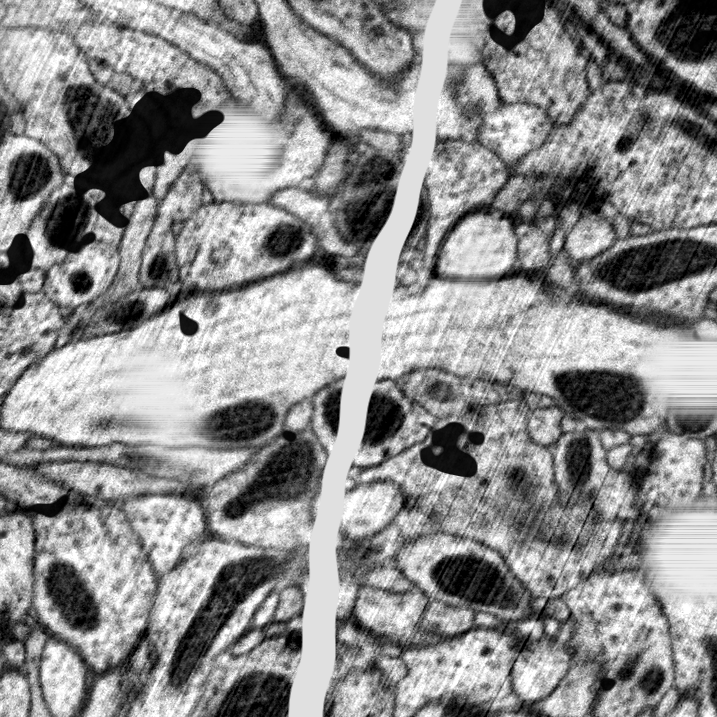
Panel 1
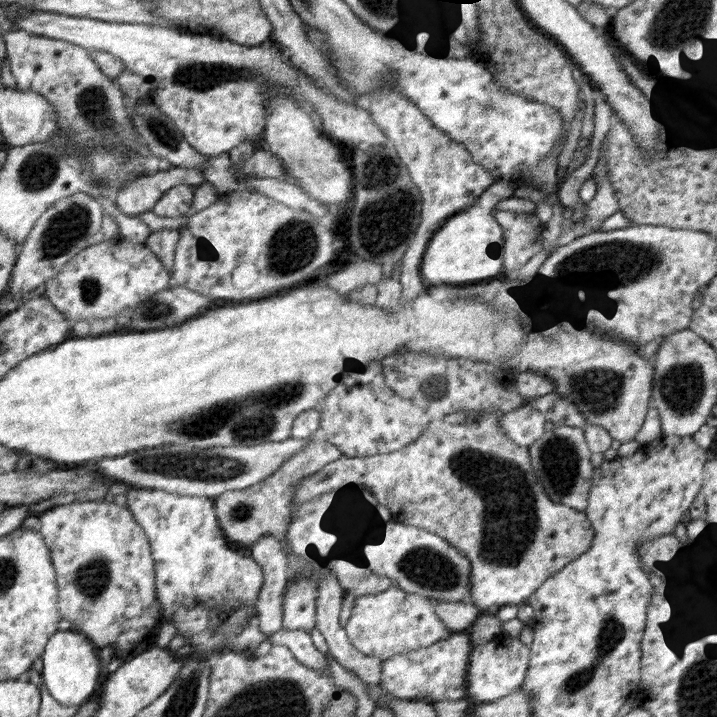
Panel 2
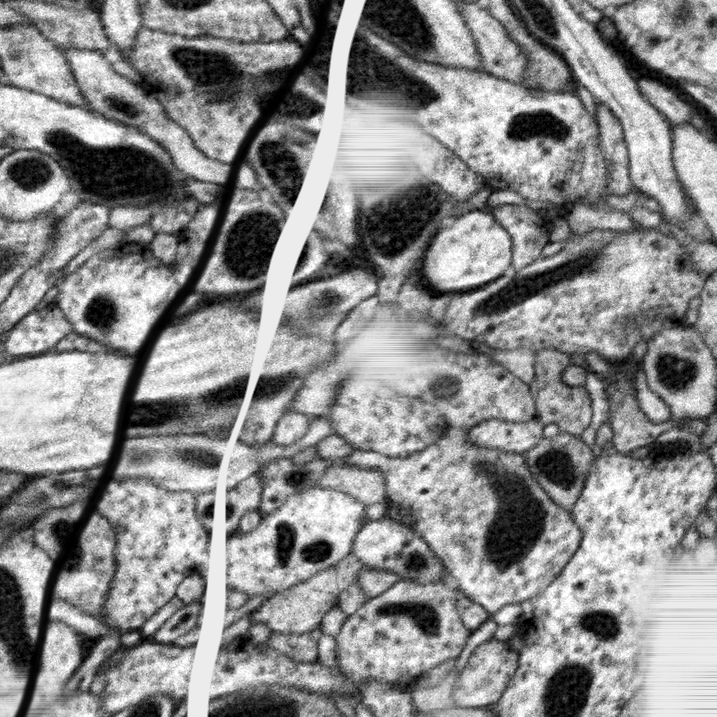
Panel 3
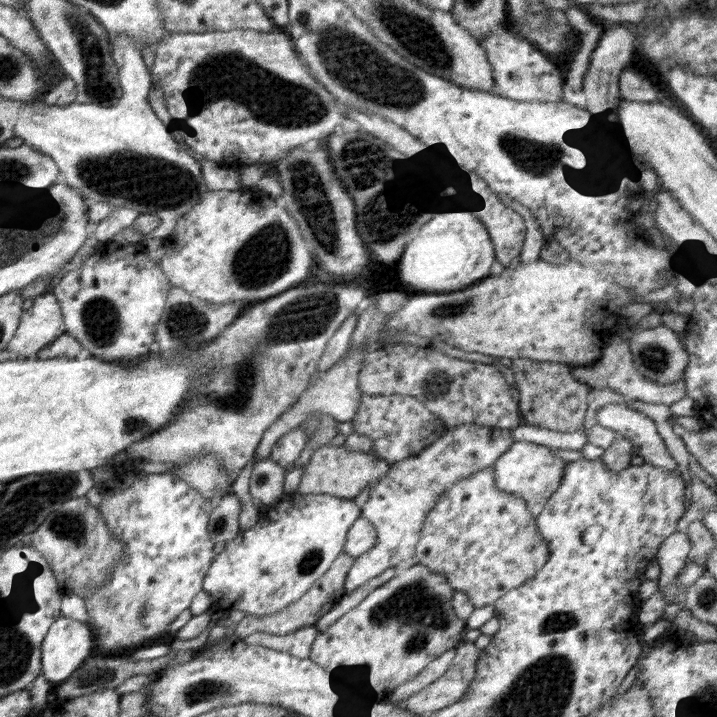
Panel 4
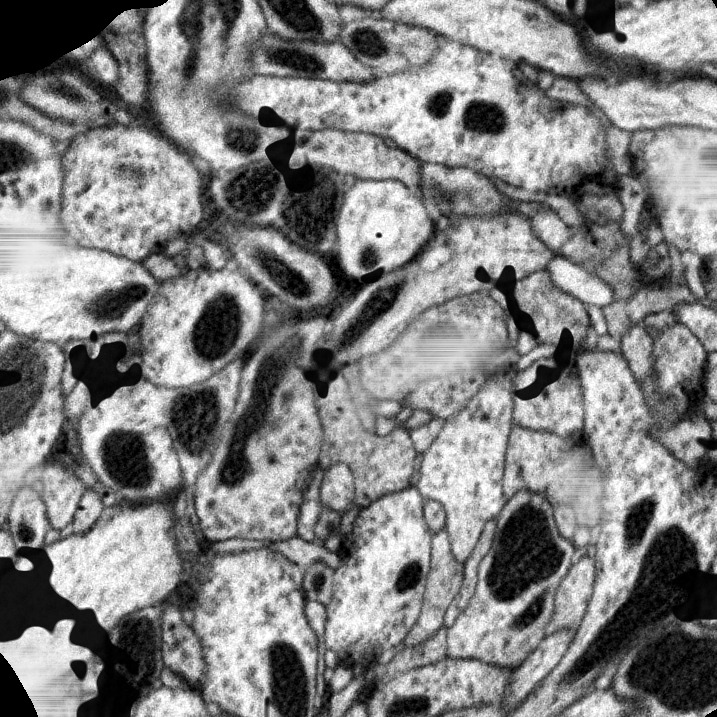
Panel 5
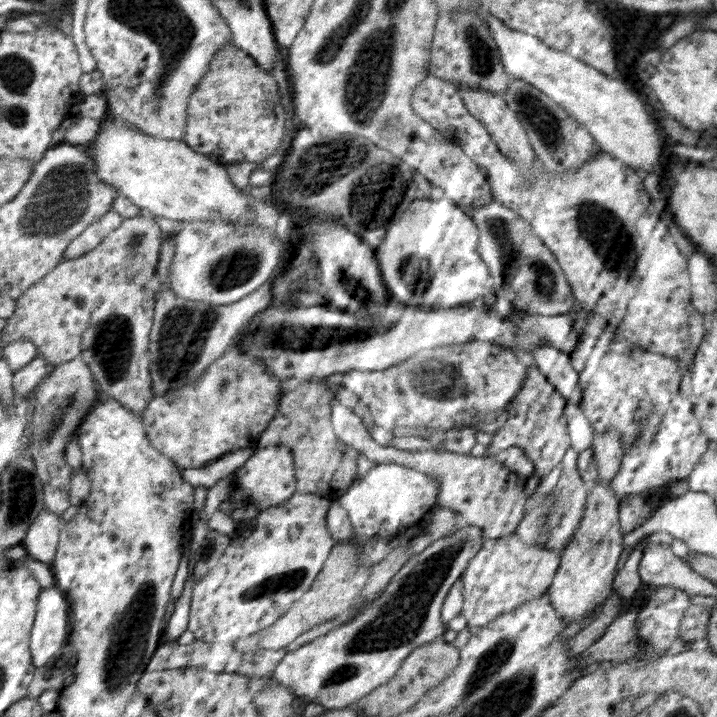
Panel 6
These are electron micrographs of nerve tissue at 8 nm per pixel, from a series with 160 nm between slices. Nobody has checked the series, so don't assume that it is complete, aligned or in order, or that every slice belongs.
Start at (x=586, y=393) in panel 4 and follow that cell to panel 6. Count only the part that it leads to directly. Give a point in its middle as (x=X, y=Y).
(x=536, y=423)

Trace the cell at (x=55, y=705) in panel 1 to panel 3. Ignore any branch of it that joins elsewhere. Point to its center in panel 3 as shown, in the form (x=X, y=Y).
(x=55, y=652)

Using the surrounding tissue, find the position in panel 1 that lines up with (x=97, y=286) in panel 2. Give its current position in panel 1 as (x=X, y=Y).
(x=91, y=285)

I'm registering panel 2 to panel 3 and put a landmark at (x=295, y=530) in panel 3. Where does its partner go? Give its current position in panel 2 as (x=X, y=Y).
(x=299, y=533)

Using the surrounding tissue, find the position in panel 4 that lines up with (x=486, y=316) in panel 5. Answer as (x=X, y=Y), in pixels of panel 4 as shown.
(x=491, y=383)

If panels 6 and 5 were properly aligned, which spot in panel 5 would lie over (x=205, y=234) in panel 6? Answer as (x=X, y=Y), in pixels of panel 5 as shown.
(x=164, y=324)

